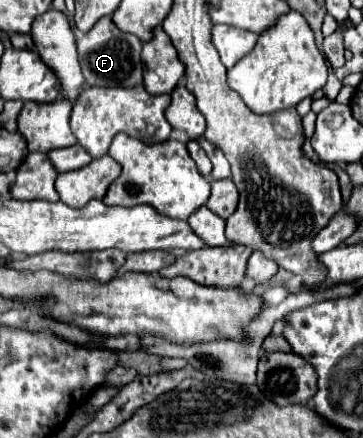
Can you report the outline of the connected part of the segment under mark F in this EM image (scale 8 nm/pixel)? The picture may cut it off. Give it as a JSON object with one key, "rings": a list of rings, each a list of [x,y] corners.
{"rings":[[[111,17],[99,19],[95,27],[77,41],[77,45],[79,45],[79,57],[81,57],[81,67],[83,67],[87,85],[135,87],[143,81],[141,41],[135,35],[117,29]]]}

